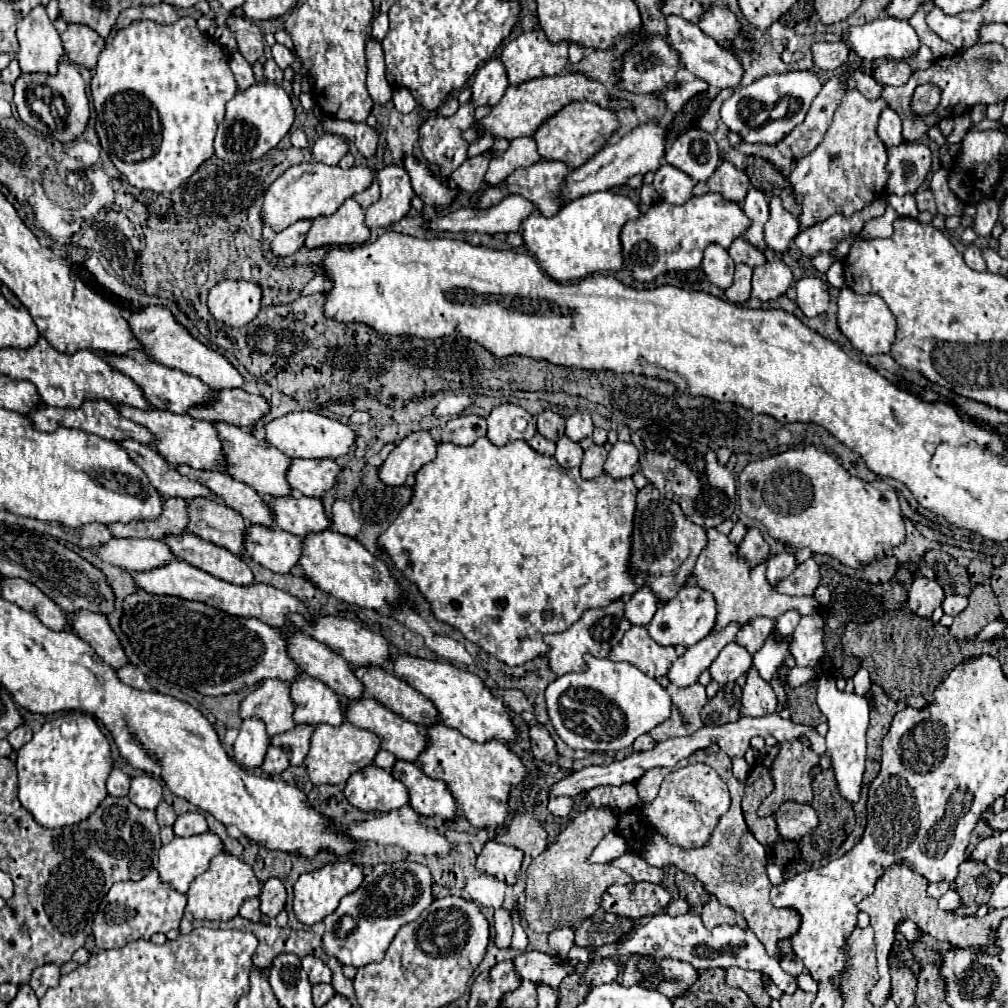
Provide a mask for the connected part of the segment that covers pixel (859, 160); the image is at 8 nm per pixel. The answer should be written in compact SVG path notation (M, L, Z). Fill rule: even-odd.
M848 90L842 104L834 112L834 120L824 140L814 152L796 162L788 180L792 184L796 202L802 206L798 216L800 228L824 222L836 212L848 218L884 194L890 178L886 170L888 156L886 146L876 134L878 118L884 108L886 102L882 98L868 100L858 90Z

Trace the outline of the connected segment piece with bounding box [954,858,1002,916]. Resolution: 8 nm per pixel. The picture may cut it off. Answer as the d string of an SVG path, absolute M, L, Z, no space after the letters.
M964 860L960 864L960 874L954 882L954 888L960 892L964 906L956 910L956 914L966 916L974 914L982 904L988 902L988 896L992 894L994 886L1000 882L1000 874L990 870L984 862L976 860Z

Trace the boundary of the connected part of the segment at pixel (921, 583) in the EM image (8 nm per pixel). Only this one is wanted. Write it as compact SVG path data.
M918 576L908 590L908 608L920 618L930 618L934 608L938 608L942 600L944 590L940 588L940 584L924 576Z

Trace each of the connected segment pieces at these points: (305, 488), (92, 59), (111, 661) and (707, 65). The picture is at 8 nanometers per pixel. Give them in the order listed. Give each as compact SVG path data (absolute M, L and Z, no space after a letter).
M292 458L290 468L286 470L286 480L292 490L302 492L304 496L322 498L322 494L334 486L334 476L338 472L340 466L334 460Z
M68 24L62 32L62 44L68 60L78 66L86 66L88 70L96 68L98 54L104 50L104 38L84 24Z
M76 610L76 612L68 614L68 624L70 624L72 632L76 632L86 644L90 644L96 650L96 654L102 658L102 662L106 662L114 670L128 664L128 658L116 638L116 634L112 632L106 616L88 612L88 610Z
M668 16L668 36L670 36L672 48L680 52L682 62L694 76L706 80L710 86L716 86L716 88L736 88L740 84L744 76L744 68L740 60L734 54L730 54L726 48L720 48L716 40L712 40L710 36L704 36L704 32L700 32L696 24L690 24L680 16Z

